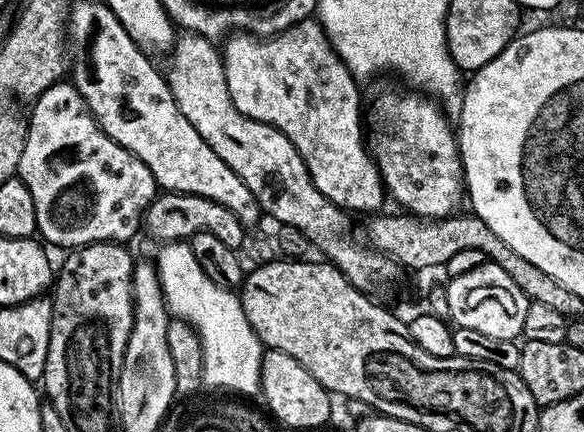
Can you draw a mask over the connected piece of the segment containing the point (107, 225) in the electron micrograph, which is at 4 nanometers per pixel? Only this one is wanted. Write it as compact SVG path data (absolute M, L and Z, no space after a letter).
M72 82L51 85L35 100L33 112L27 115L27 145L19 157L17 175L27 185L31 201L35 201L35 217L40 238L46 244L72 249L88 243L124 243L143 227L145 211L159 194L151 169L123 145L119 145L95 121L89 106Z

